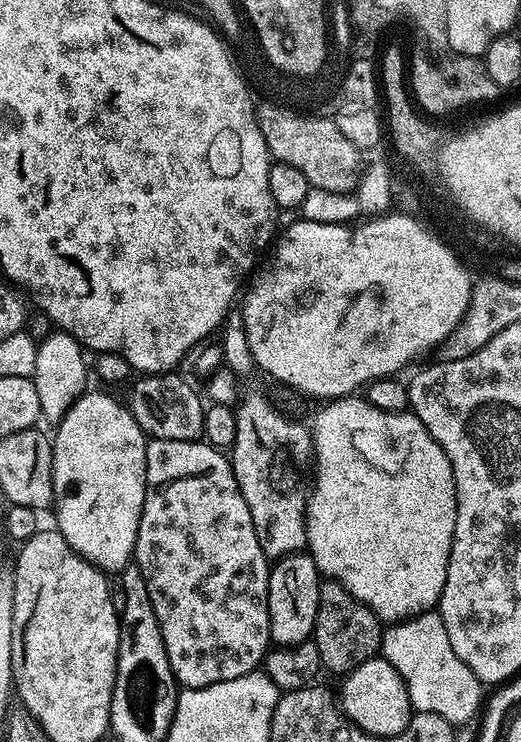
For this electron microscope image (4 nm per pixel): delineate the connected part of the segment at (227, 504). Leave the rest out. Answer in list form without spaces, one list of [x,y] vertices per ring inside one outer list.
[[[149,439],[146,444],[146,482],[142,485],[140,525],[138,538],[134,541],[134,564],[139,568],[150,590],[150,603],[158,618],[158,626],[164,643],[164,653],[169,659],[170,670],[181,689],[205,688],[218,682],[230,682],[234,678],[249,676],[263,665],[270,651],[270,618],[268,617],[268,573],[270,561],[258,546],[258,534],[254,534],[254,522],[250,518],[250,506],[242,498],[242,490],[234,478],[231,459],[221,449],[200,440],[157,440]]]

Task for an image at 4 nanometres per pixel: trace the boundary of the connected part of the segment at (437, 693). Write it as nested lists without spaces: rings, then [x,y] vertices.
[[[439,611],[424,612],[410,620],[401,620],[385,627],[382,632],[382,656],[396,669],[405,682],[409,702],[416,712],[433,712],[453,726],[464,726],[469,723],[472,715],[479,713],[482,708],[480,700],[481,689],[478,687],[476,675],[454,654],[454,646],[450,646],[450,634],[446,634],[446,626],[442,622]]]

